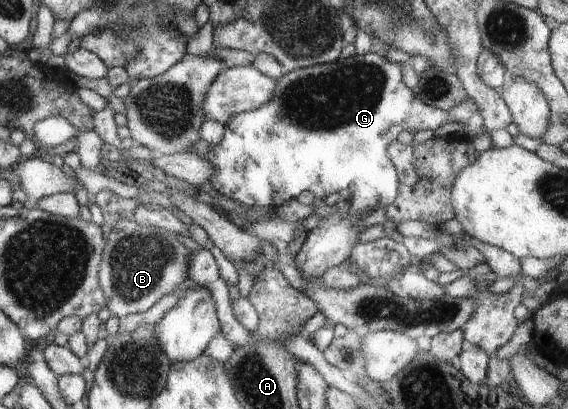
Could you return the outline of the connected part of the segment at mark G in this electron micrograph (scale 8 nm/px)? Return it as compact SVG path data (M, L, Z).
M367 53L366 55L354 55L347 59L341 59L334 63L320 64L311 68L297 69L285 75L285 78L278 83L276 93L273 100L267 103L267 106L251 112L242 112L236 114L228 120L225 125L225 135L217 145L210 145L209 152L206 157L211 164L214 165L215 174L212 176L211 185L217 193L238 202L239 204L253 207L265 206L272 209L277 209L285 203L296 200L301 193L305 191L311 192L313 195L324 199L333 193L345 193L345 191L355 191L355 189L363 189L363 191L375 191L379 193L377 207L374 210L388 206L390 207L399 196L400 188L402 187L399 173L397 172L394 162L389 156L390 146L397 142L401 131L417 132L420 130L437 130L440 126L446 125L448 122L467 122L475 113L480 114L477 103L470 97L469 101L465 101L462 105L451 110L441 110L440 108L432 108L429 104L424 103L414 89L407 87L405 83L405 71L401 64L391 63L386 57L376 55L375 53Z

